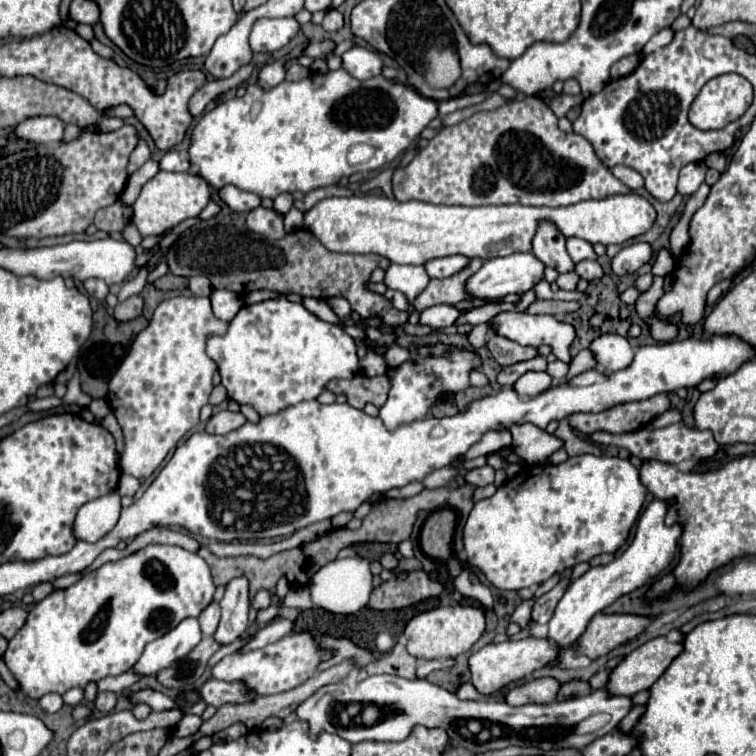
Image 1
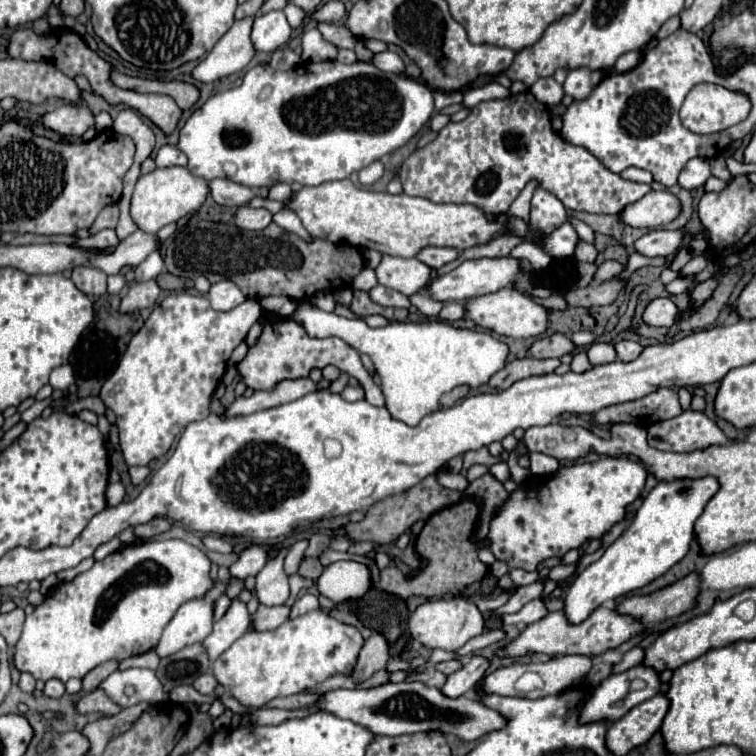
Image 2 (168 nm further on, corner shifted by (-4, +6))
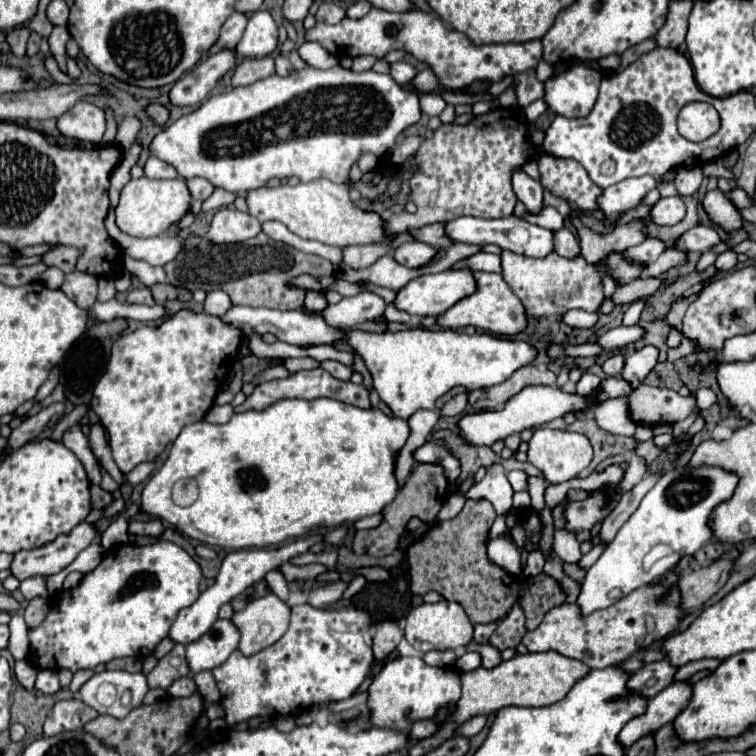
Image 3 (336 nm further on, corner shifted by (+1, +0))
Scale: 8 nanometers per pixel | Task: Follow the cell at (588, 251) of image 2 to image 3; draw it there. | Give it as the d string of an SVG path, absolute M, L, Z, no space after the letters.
M560 229L556 231L556 249L554 251L566 259L576 259L580 255L580 245L568 229Z

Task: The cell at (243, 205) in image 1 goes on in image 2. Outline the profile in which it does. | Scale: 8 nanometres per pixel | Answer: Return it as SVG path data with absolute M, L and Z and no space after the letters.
M211 179L209 191L211 191L211 197L215 199L215 203L229 205L229 207L247 205L255 197L253 189L239 185L239 183L233 183L229 179Z

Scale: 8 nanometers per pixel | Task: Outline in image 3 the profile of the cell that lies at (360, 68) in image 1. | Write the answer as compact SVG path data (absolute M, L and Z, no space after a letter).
M404 61L390 63L390 77L392 77L398 85L406 85L406 83L410 83L412 77L414 77L416 73L418 73L418 71L416 71L412 65L404 63Z

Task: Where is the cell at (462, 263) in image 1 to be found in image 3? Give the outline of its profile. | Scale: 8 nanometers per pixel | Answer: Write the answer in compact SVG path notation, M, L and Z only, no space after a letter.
M412 241L412 243L404 243L400 247L394 249L392 257L406 267L422 267L428 261L432 261L436 257L436 249L432 245L420 243L420 241Z

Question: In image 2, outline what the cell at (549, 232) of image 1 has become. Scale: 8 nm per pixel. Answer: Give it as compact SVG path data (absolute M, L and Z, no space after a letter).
M537 187L531 199L531 225L537 233L549 233L567 221L563 203L549 191Z

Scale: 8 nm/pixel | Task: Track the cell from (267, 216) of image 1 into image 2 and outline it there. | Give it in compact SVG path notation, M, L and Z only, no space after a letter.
M243 205L235 211L235 225L247 231L261 231L271 223L271 213L267 209L253 209L249 205Z

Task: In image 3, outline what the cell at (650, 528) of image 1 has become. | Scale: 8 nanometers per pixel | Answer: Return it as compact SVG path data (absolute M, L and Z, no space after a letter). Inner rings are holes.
M686 465L662 475L660 481L646 493L636 513L622 525L614 541L604 549L600 559L586 571L586 577L580 585L580 595L576 599L580 613L586 617L598 609L610 607L622 595L626 597L632 591L662 577L684 555L696 553L706 541L712 539L712 531L708 527L708 517L712 509L720 501L726 501L728 497L732 497L736 481L738 477L734 473L728 473L720 467L692 469ZM658 543L670 545L672 555L668 555L666 559L660 559L660 565L652 567L650 571L644 571L642 559Z

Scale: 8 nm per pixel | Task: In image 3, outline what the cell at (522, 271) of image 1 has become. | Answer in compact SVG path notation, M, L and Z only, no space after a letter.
M446 269L446 271L436 273L436 275L424 275L424 277L412 279L404 289L398 291L394 305L410 315L438 317L438 315L446 313L452 305L462 301L464 297L470 297L474 291L476 291L476 279L474 279L474 273L470 269Z

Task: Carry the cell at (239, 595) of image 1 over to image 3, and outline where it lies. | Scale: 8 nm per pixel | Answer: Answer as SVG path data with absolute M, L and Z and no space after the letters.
M218 619L208 635L200 637L200 641L192 645L186 645L186 657L192 673L222 665L238 647L238 641L240 631L236 625L230 619Z

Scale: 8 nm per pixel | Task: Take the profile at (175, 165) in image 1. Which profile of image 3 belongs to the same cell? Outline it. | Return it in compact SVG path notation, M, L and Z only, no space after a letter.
M150 155L150 159L144 165L144 175L148 179L174 179L178 177L176 169L164 161L160 161L156 155Z

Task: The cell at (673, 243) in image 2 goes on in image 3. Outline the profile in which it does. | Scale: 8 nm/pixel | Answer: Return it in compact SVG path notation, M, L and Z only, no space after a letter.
M692 227L688 229L686 233L682 233L676 241L674 241L674 249L678 251L698 251L698 253L704 253L708 251L712 245L716 245L720 241L718 233L712 229L712 227Z

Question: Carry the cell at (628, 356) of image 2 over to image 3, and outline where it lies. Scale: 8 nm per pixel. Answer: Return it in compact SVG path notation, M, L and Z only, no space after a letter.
M646 345L646 347L626 355L622 377L626 381L632 381L632 387L636 389L648 377L648 373L654 369L656 361L658 361L658 349Z

